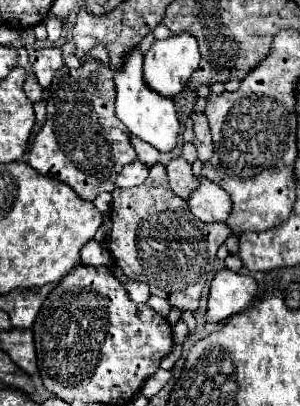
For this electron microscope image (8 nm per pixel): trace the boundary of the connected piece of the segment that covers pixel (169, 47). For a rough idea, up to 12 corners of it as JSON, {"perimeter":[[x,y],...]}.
{"perimeter":[[188,32],[156,40],[144,80],[162,96],[184,90],[200,60]]}

